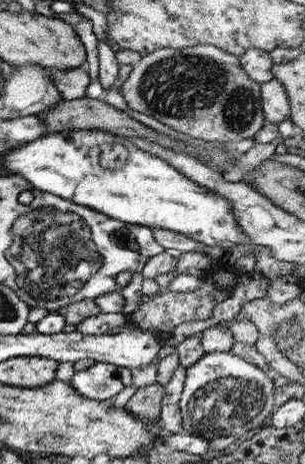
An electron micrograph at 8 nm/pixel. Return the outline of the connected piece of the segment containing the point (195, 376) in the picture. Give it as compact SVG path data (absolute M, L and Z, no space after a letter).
M205 352L205 355L201 356L195 363L184 368L184 374L179 413L181 414L181 427L189 435L207 440L215 439L215 437L229 437L229 435L241 438L250 429L256 431L257 428L261 427L265 419L269 418L269 415L277 408L273 397L275 377L270 378L256 365L251 365L230 352Z

